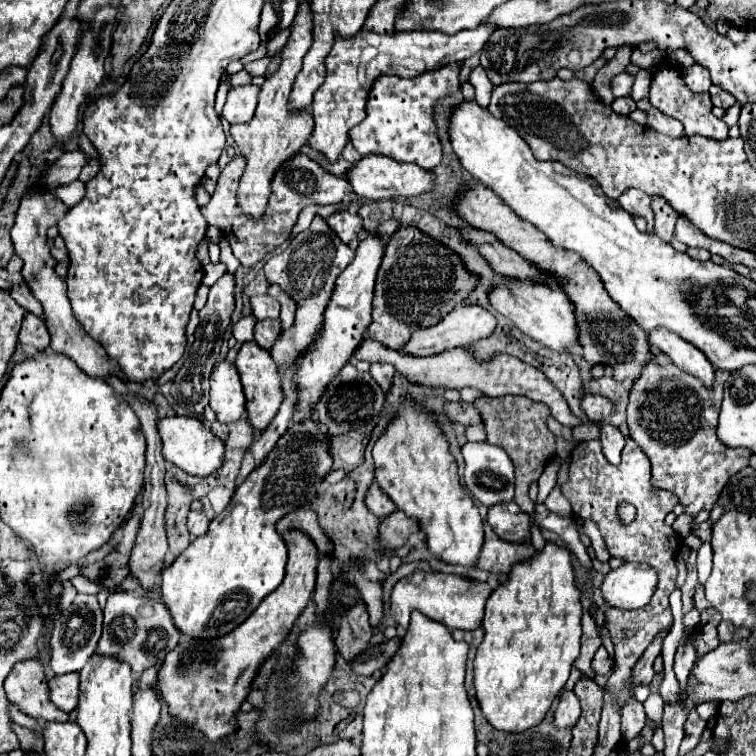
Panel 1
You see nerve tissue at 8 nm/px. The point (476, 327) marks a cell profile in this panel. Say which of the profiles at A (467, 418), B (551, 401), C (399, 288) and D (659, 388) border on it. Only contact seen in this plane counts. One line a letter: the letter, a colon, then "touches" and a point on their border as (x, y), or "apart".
A: apart
B: touches (434, 353)
C: touches (429, 324)
D: apart

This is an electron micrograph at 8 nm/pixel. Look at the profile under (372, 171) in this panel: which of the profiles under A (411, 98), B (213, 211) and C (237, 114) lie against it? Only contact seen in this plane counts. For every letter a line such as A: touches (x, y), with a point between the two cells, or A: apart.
A: touches (398, 161)
B: touches (348, 184)
C: apart

